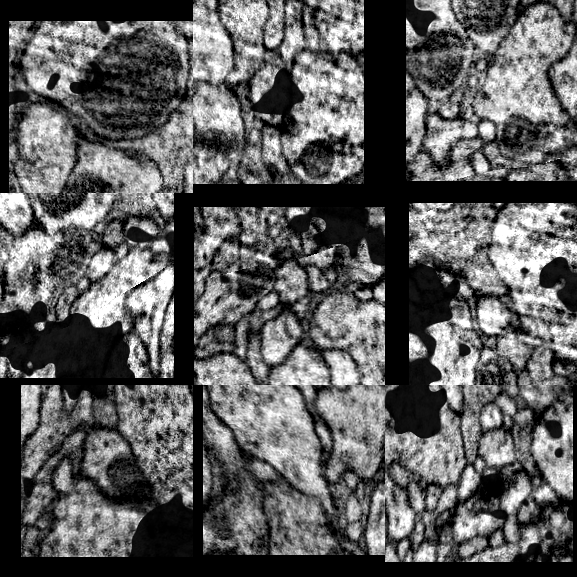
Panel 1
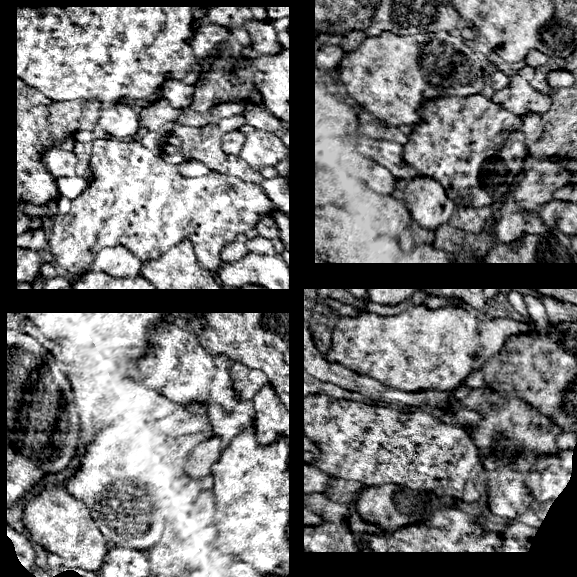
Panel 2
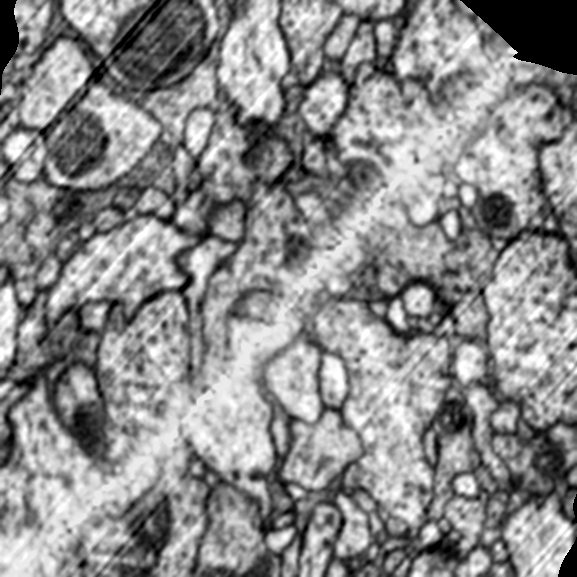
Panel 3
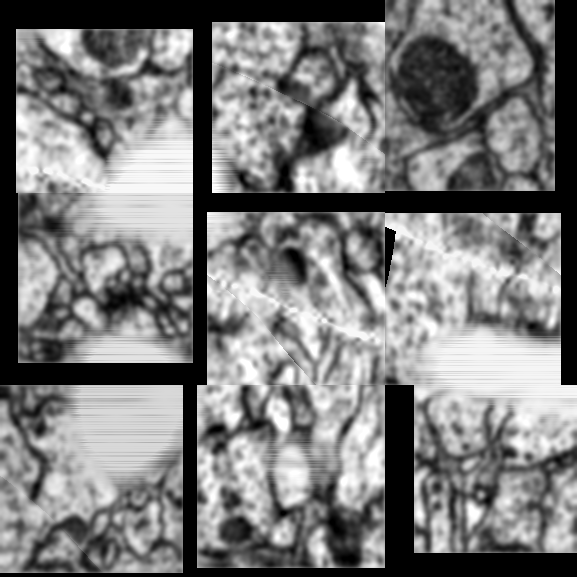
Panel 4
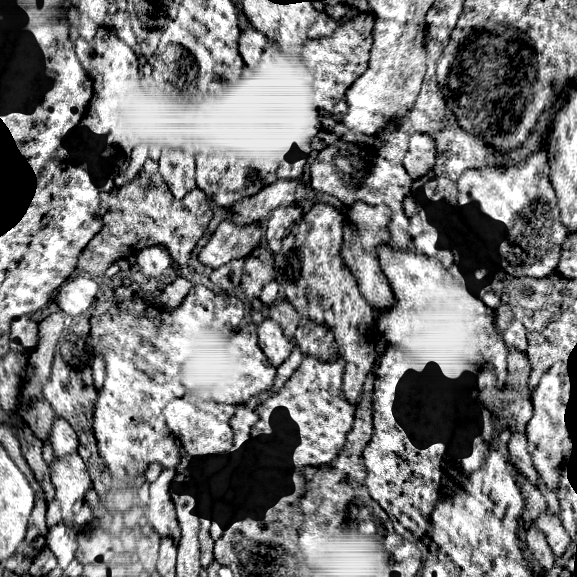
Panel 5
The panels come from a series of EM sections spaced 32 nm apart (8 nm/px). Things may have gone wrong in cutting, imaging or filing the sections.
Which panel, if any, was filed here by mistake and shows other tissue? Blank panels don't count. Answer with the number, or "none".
none

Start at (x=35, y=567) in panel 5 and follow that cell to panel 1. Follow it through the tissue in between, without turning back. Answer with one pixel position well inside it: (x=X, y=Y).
(x=527, y=512)

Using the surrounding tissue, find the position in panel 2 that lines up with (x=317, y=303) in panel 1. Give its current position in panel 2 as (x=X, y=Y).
(x=51, y=252)

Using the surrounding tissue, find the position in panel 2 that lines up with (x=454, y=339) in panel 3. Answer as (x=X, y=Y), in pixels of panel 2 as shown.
(x=98, y=133)

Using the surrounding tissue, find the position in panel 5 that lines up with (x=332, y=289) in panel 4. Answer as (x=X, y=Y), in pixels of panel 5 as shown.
(x=328, y=285)

